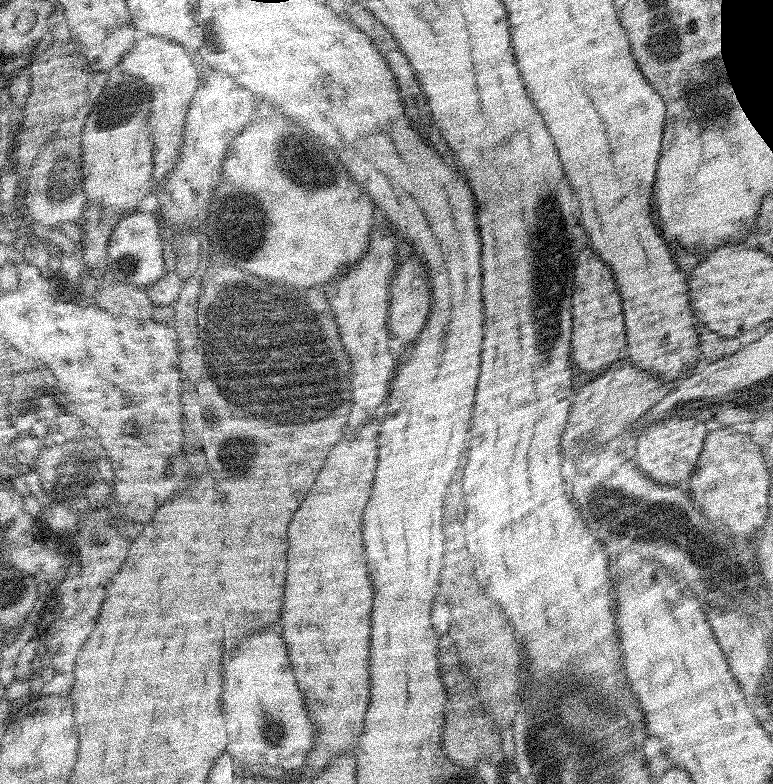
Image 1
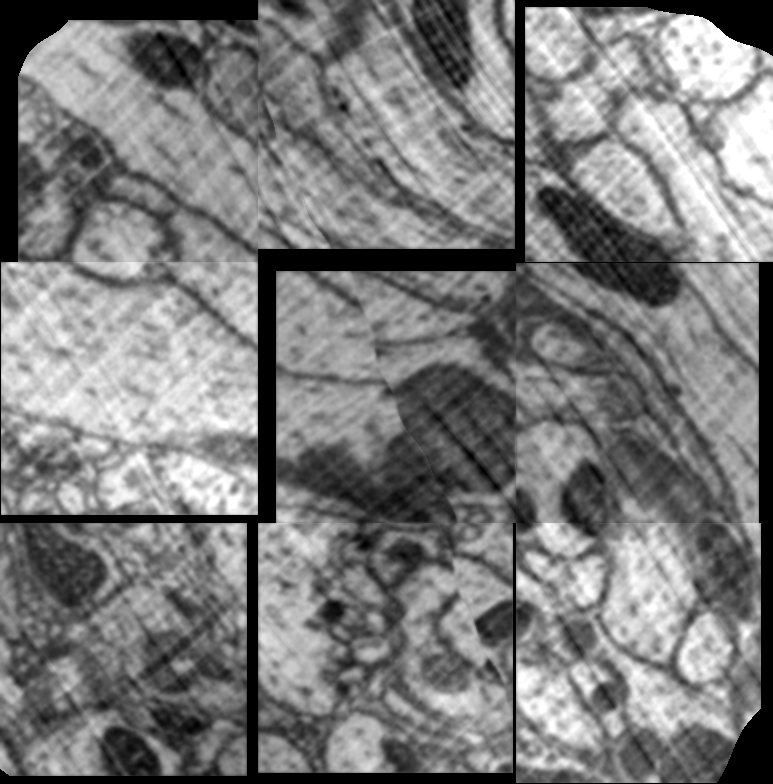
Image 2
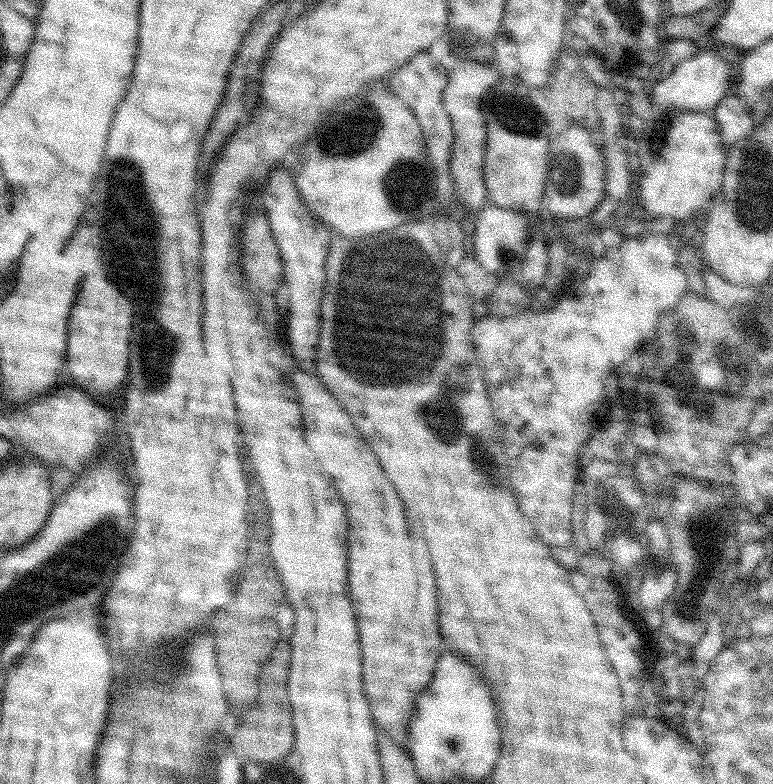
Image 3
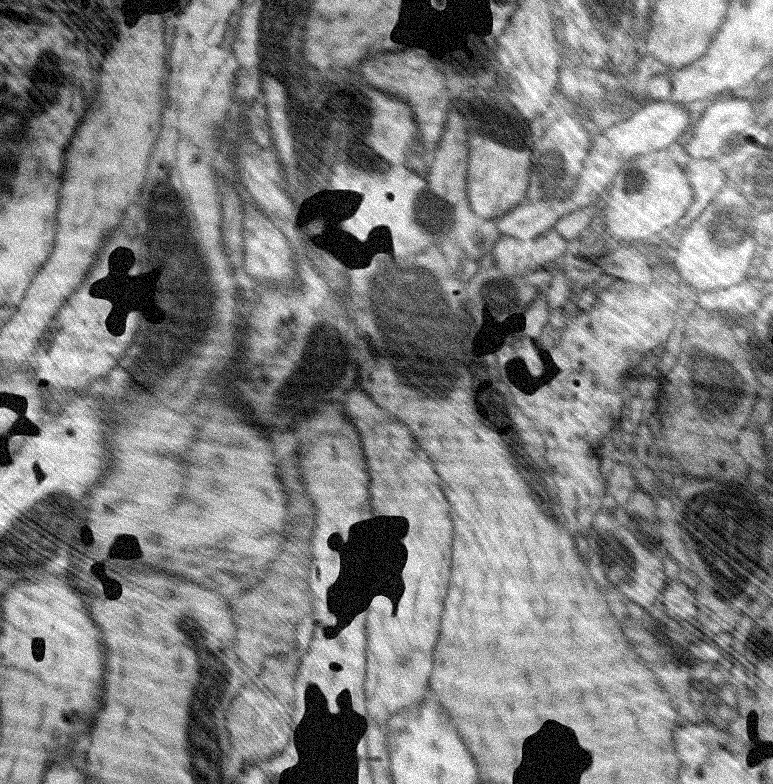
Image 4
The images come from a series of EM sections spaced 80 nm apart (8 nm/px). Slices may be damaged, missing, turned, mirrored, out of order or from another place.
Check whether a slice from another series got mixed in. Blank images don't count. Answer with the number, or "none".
none

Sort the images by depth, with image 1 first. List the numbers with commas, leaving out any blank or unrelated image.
1, 3, 2, 4

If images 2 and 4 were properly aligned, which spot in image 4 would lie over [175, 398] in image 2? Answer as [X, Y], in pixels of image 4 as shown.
[532, 582]

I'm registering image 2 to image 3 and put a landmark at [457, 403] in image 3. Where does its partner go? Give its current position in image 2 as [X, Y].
[323, 475]

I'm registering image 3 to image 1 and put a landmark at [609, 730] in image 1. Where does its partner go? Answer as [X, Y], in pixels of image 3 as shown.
[131, 757]

